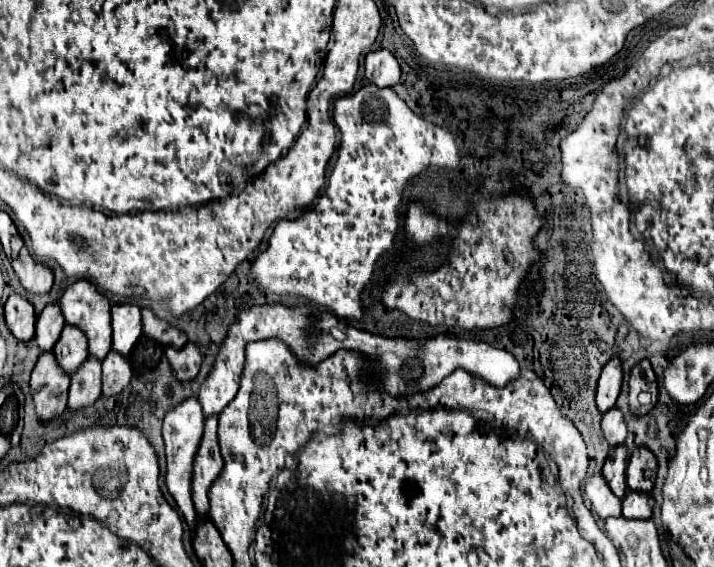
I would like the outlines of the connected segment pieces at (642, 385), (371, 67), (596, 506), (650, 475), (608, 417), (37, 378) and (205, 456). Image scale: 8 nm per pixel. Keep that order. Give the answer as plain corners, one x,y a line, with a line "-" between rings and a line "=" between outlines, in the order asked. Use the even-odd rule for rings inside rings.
642,359
640,363
636,363
636,367
630,373
630,395
628,395
630,411
634,415
646,415
646,413
650,413
654,409
656,399
658,399
656,375
654,375
654,371
650,367
650,361
648,359
-
640,391
648,391
652,395
652,401
648,405
640,405
638,403
638,393
=
386,49
370,51
364,59
364,67
366,79
378,87
394,87
400,81
400,65
=
594,473
590,479
586,479
584,485
586,497
592,503
594,513
600,519
608,519
608,517
618,517
620,515
620,499
616,499
616,495
610,491
606,479
598,473
=
636,449
626,467
628,489
650,493
656,481
656,457
648,449
=
616,407
604,413
604,417
602,417
602,431
604,431
604,437
606,437
610,447
624,445
628,431
626,431
626,423
622,419
622,413
=
42,353
30,379
32,399
40,421
58,419
66,409
70,377
56,363
54,353
=
208,417
206,419
206,429
204,437
200,443
200,449
196,453
194,461
194,475
192,475
192,499
194,507
200,519
208,519
210,515
210,505
208,505
208,489
220,475
224,467
224,459
220,455
218,447
218,437
216,437
216,425
218,417

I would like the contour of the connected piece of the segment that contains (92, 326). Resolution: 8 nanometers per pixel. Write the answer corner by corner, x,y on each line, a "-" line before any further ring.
80,279
66,289
66,293
60,299
60,309
62,309
66,323
72,327
78,327
86,335
88,355
96,357
100,361
106,359
106,355
112,349
112,327
110,327
110,303
108,303
108,299
102,297
90,281

